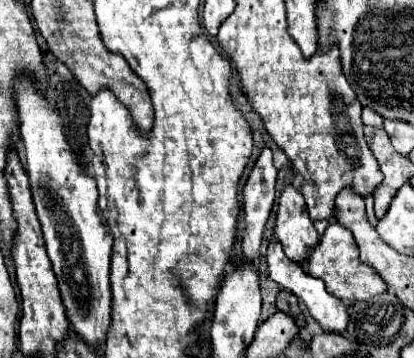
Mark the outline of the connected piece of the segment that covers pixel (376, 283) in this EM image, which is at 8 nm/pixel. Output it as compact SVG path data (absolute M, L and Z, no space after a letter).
M331 222L327 226L321 242L309 250L309 256L305 260L305 272L315 278L321 278L325 282L329 294L333 294L339 300L351 300L351 302L369 300L387 290L387 284L379 278L379 274L375 270L371 270L371 266L367 266L359 260L359 248L357 248L353 234L337 222Z

